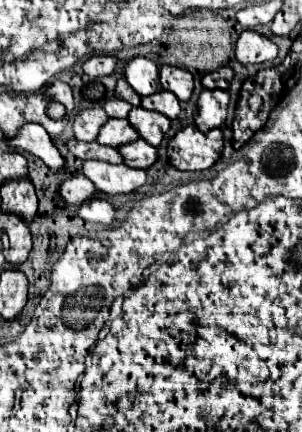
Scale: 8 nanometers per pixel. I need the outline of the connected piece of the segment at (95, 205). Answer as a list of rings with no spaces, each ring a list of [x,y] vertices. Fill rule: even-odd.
[[[102,198],[84,202],[84,206],[80,206],[80,210],[78,210],[78,216],[86,222],[96,222],[96,224],[104,224],[104,226],[112,226],[116,222],[116,212],[114,212],[112,204]]]

